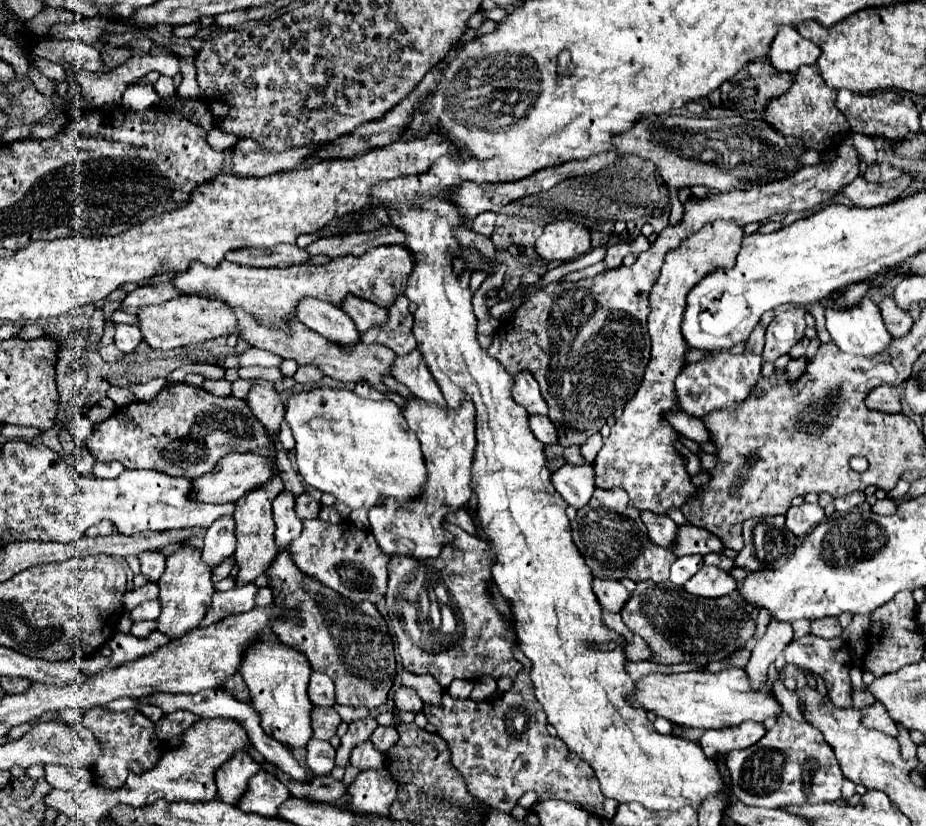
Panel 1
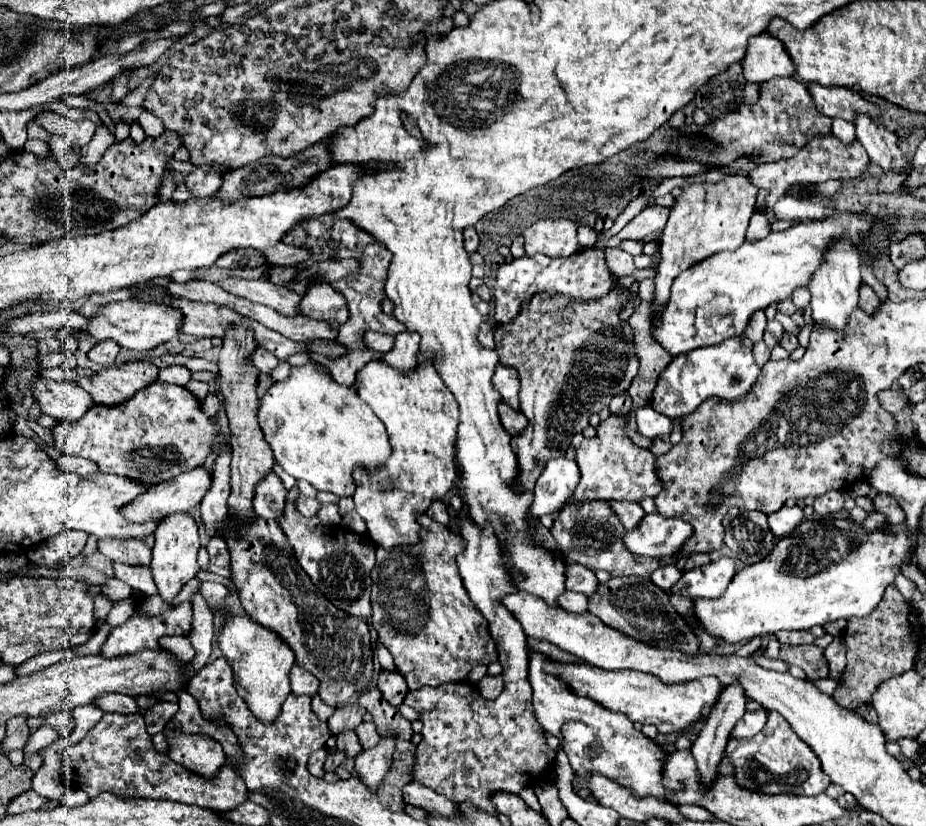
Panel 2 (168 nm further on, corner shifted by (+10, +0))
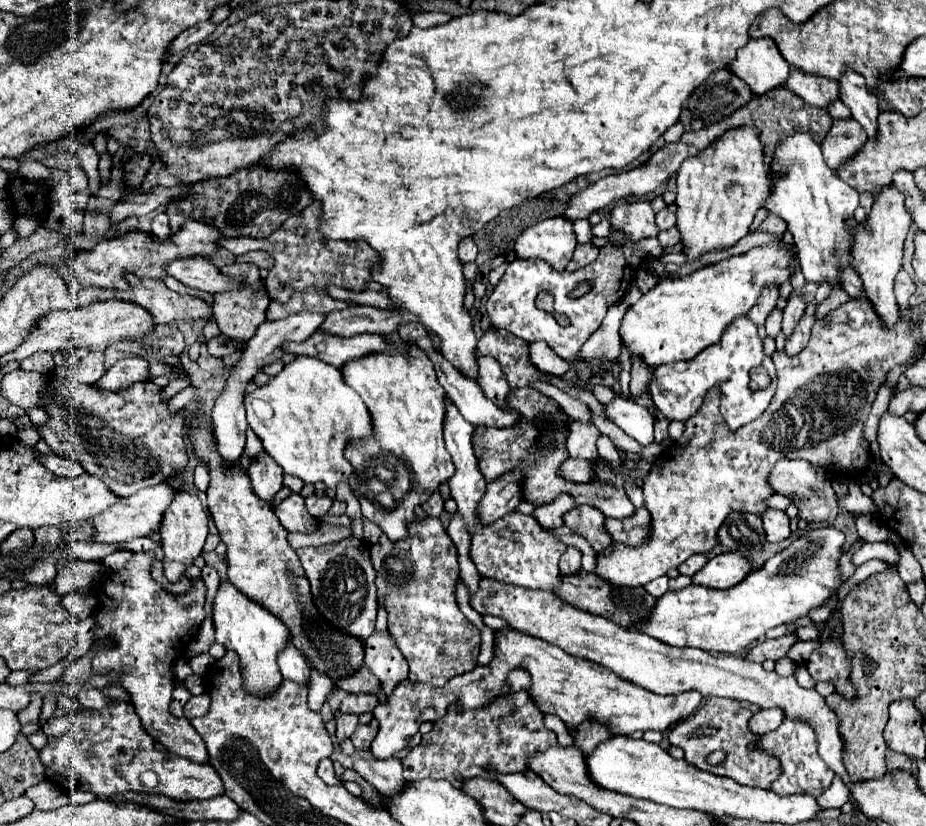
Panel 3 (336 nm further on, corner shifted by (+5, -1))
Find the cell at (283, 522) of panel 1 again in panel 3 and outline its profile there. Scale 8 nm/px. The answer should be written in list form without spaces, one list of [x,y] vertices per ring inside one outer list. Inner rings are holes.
[[[267,454],[259,456],[257,460],[253,460],[249,470],[247,470],[247,474],[251,478],[253,492],[261,500],[265,500],[269,504],[273,502],[275,494],[283,488],[283,470]]]

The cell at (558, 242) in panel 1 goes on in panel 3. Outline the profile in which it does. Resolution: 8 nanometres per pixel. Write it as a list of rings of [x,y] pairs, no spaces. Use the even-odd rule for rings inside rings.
[[[549,218],[527,228],[515,240],[517,258],[539,258],[555,270],[563,270],[577,246],[573,222],[567,218]]]

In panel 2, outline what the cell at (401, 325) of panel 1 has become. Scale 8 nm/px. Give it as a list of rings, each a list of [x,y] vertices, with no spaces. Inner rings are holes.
[[[332,213],[322,215],[320,219],[306,219],[306,223],[298,223],[298,227],[294,227],[294,231],[286,233],[284,243],[294,245],[294,247],[306,247],[312,251],[312,257],[296,267],[278,267],[278,277],[270,277],[272,283],[276,285],[286,285],[292,291],[300,291],[304,293],[304,289],[310,285],[310,277],[302,279],[302,281],[294,281],[294,271],[302,271],[302,269],[310,269],[320,261],[326,259],[356,259],[360,263],[360,269],[356,273],[352,273],[346,283],[336,281],[332,283],[334,289],[338,289],[348,303],[348,311],[350,311],[350,319],[346,323],[341,324],[337,341],[342,345],[346,345],[348,349],[364,349],[362,343],[362,335],[364,331],[380,331],[380,333],[388,333],[388,335],[398,335],[402,331],[406,331],[406,327],[394,319],[392,315],[384,315],[380,309],[380,301],[384,299],[384,273],[388,273],[388,265],[390,265],[390,251],[386,247],[382,247],[372,235],[368,235],[366,231],[360,231],[356,225],[352,225],[348,219],[336,219]]]

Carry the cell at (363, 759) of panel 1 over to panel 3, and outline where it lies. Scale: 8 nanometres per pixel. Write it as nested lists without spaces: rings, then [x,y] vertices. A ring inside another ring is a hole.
[[[339,712],[335,714],[335,718],[337,718],[337,740],[343,742],[345,738],[349,738],[355,732],[359,720],[357,720],[357,716],[343,716]]]

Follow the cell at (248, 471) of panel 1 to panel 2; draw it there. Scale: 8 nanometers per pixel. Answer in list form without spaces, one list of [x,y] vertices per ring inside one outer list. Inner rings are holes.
[[[196,467],[196,469],[182,473],[182,475],[170,479],[166,483],[150,485],[142,495],[138,495],[126,507],[122,507],[122,515],[126,515],[126,519],[130,519],[130,523],[148,523],[148,521],[160,521],[166,515],[172,515],[172,513],[178,513],[178,511],[190,513],[196,505],[200,505],[202,497],[210,489],[210,483],[212,483],[210,471]]]

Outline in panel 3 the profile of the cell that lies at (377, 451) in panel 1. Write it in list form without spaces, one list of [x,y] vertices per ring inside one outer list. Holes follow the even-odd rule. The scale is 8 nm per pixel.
[[[311,356],[295,358],[265,386],[247,394],[245,408],[249,426],[285,474],[293,474],[305,484],[323,482],[331,490],[355,472],[345,458],[347,444],[373,436],[373,420],[365,402],[343,382],[335,366]]]

